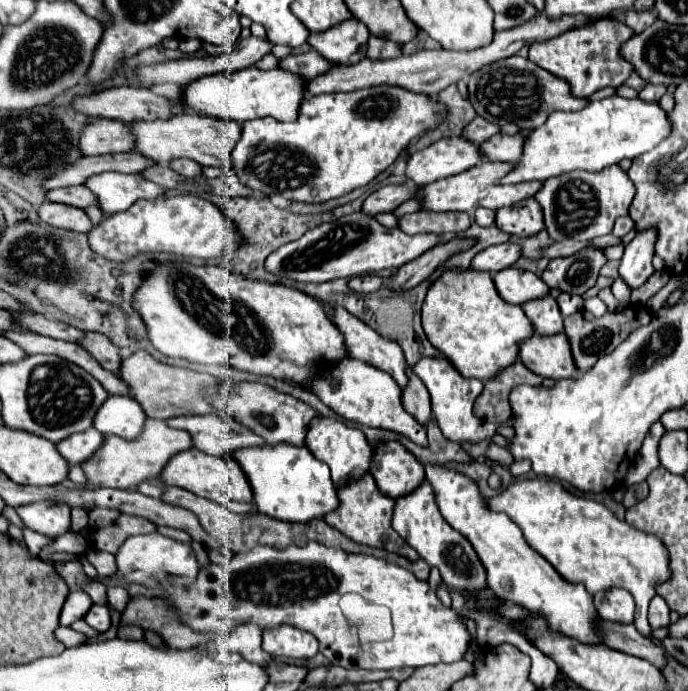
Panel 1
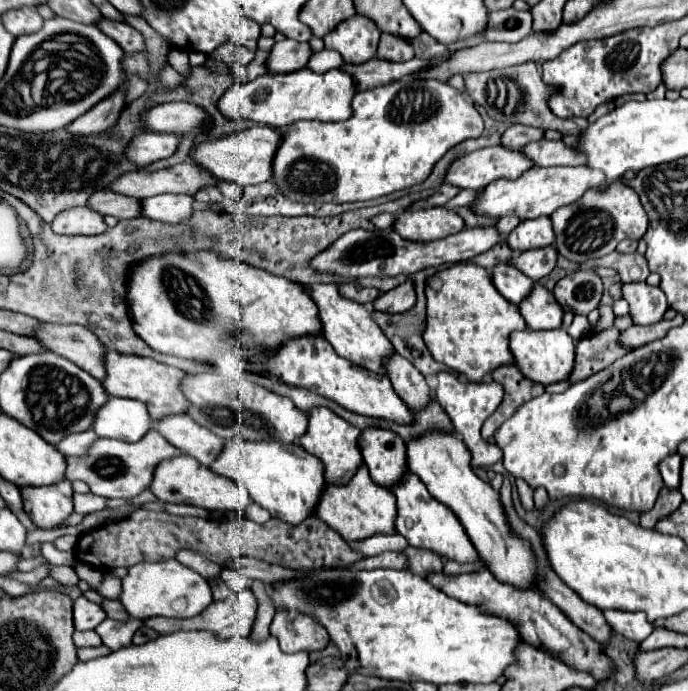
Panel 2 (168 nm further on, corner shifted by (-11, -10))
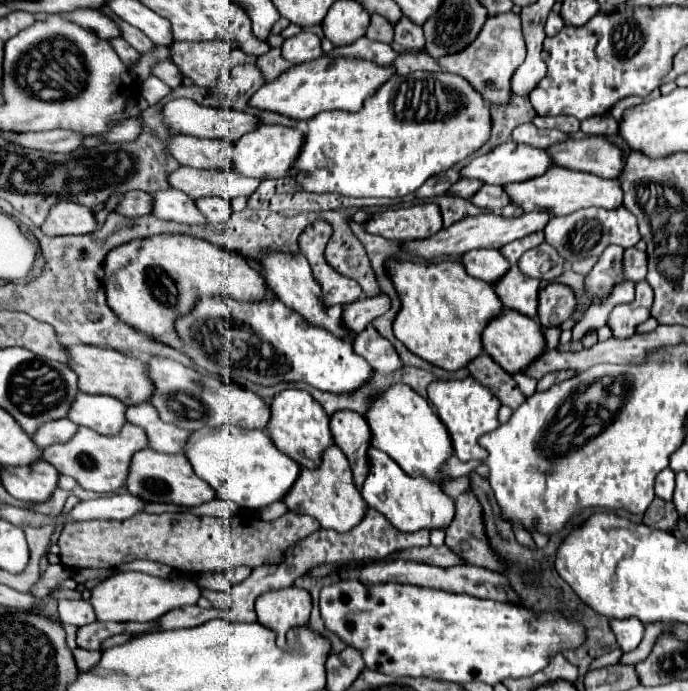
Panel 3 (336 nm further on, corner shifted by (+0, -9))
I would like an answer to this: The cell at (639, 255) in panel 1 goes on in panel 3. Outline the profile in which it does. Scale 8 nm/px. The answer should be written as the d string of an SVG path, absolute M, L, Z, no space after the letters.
M648 282L636 284L636 298L630 304L620 304L608 318L612 334L616 338L628 338L636 334L636 328L650 318L650 308L654 302L654 292Z

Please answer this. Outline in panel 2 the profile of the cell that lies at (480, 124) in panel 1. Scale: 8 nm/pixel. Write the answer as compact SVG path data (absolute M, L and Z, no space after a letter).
M511 125L503 135L503 145L511 149L523 149L531 141L543 139L545 131L529 127L529 125Z

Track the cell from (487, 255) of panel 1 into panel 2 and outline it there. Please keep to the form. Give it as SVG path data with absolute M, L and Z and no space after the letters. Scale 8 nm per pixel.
M549 245L549 247L541 247L541 249L521 253L519 257L511 259L511 265L519 267L519 271L523 271L533 281L539 281L539 279L547 277L555 269L557 249L553 245Z

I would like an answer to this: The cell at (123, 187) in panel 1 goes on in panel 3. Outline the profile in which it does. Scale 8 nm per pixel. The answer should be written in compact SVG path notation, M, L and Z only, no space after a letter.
M176 188L152 192L152 214L164 222L180 222L180 224L206 222L206 218L196 210L194 200Z

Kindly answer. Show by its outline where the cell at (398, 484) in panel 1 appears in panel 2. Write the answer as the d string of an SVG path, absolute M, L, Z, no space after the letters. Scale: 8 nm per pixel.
M365 427L359 435L359 449L371 479L383 487L391 487L407 471L405 441L389 429Z

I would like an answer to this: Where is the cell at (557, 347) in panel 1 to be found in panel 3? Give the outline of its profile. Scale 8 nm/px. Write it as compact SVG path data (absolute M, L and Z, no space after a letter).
M506 310L502 316L494 318L484 334L482 334L482 344L484 350L510 374L522 372L524 366L528 366L528 362L532 362L532 358L540 358L540 354L546 352L546 338L542 332L540 322L532 320L532 318L524 318L522 314L514 312L514 310Z

